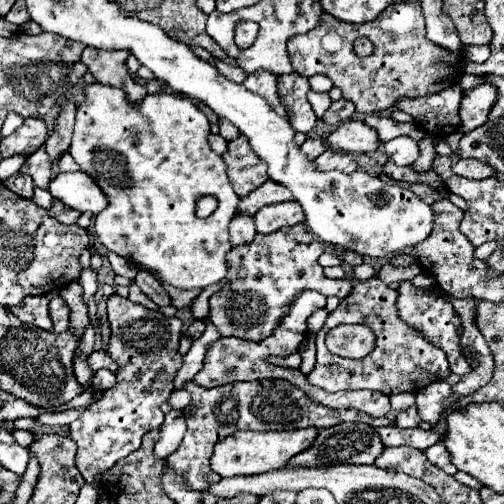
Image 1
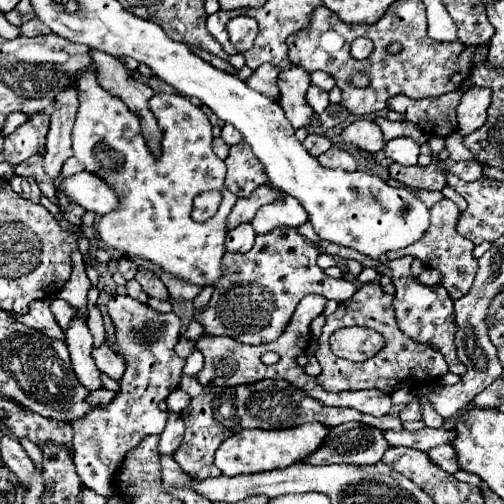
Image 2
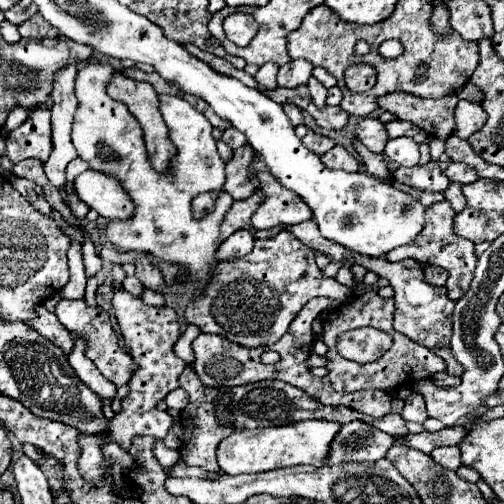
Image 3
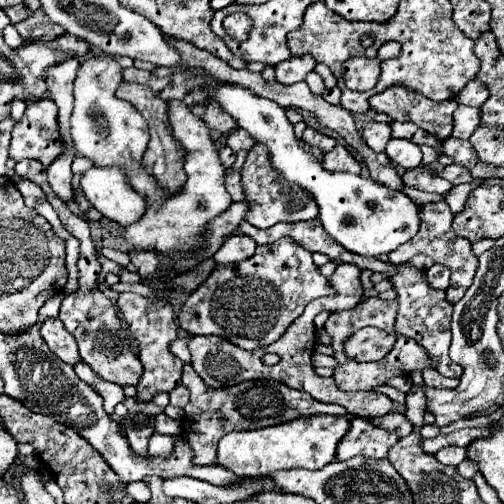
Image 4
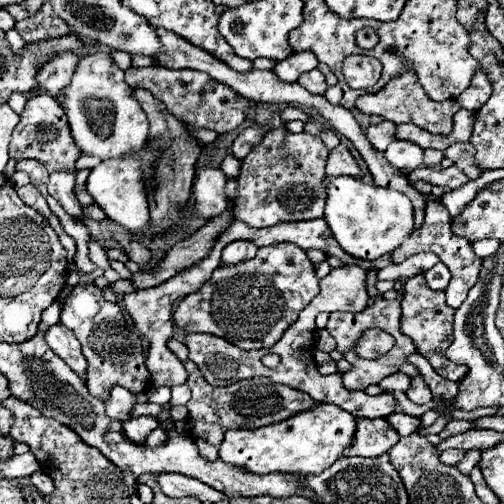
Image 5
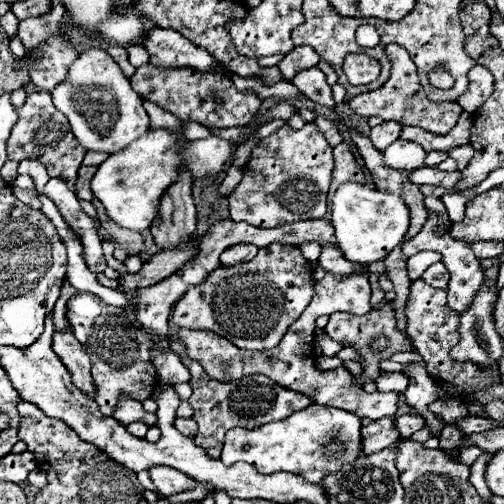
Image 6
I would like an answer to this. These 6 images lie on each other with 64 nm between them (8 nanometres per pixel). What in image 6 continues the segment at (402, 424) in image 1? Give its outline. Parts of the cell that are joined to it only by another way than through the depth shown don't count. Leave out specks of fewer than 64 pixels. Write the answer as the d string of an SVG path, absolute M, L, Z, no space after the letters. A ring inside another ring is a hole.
M406 364L406 370L408 370L406 376L408 376L410 384L408 384L406 392L404 392L404 398L406 398L408 406L414 406L418 413L426 420L432 436L439 437L445 422L437 419L435 414L427 408L430 402L434 402L438 398L436 384L428 376L424 364Z

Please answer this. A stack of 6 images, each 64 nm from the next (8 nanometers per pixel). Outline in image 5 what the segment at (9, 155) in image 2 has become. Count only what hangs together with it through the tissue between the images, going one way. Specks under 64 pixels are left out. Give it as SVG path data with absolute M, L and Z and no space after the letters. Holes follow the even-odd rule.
M48 94L32 96L26 102L24 112L20 114L20 122L16 124L16 128L12 132L10 158L14 158L14 160L34 158L34 160L42 162L48 172L54 172L54 170L62 170L62 168L74 170L74 162L76 162L78 156L80 156L80 150L76 148L76 144L70 136L68 120L66 120L60 104Z

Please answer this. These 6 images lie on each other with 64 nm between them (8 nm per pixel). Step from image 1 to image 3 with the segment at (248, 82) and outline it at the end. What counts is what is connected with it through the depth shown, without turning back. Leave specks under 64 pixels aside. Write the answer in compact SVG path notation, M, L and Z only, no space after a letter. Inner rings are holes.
M264 64L264 66L256 72L254 80L258 82L260 88L264 88L264 90L274 90L274 88L278 86L278 84L276 84L276 74L278 74L278 66L276 66L276 64Z

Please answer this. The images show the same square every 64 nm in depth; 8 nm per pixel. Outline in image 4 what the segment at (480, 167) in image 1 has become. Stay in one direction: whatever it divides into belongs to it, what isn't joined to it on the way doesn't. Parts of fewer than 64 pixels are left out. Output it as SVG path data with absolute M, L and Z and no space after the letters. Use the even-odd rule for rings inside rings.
M450 164L450 166L446 166L446 168L440 172L440 176L442 176L442 178L446 178L446 180L450 180L452 184L472 182L470 172L468 172L464 166L460 166L460 164Z

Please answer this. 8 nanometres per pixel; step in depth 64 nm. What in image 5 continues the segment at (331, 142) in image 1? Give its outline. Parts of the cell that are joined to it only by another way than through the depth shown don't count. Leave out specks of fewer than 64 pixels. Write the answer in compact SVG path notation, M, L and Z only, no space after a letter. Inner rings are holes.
M388 120L382 124L376 124L376 126L368 126L368 130L366 130L366 138L380 152L384 152L388 148L388 144L394 142L394 134L396 134L396 124L388 122Z

